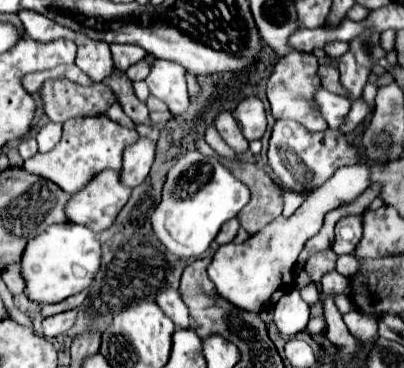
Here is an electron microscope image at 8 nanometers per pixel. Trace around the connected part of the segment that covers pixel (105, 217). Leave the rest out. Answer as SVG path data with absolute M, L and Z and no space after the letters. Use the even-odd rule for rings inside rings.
M103 171L91 187L79 191L79 195L71 197L67 203L67 217L73 223L87 225L95 233L111 227L127 199L131 197L131 189L123 187L119 171Z

